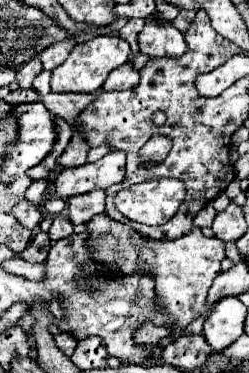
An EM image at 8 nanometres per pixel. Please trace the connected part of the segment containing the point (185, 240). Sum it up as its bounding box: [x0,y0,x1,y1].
[84,213,226,329]

